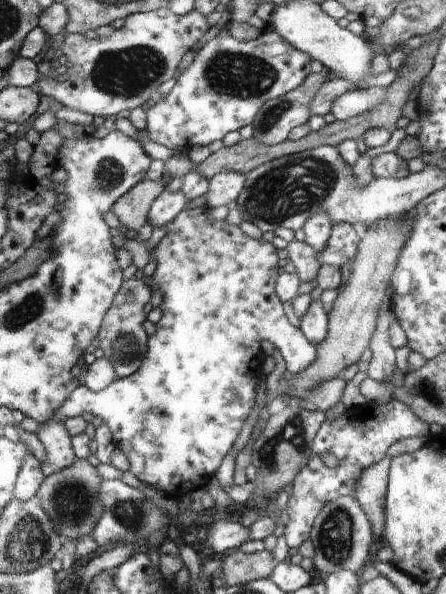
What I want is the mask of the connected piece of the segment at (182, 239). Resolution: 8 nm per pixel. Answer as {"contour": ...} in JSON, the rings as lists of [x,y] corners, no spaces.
{"contour":[[[207,204],[193,209],[184,209],[173,221],[169,221],[164,226],[167,234],[156,245],[153,256],[153,259],[157,261],[156,269],[153,275],[146,279],[150,287],[157,286],[157,289],[161,291],[162,300],[160,308],[163,315],[156,325],[156,334],[148,336],[148,348],[140,369],[129,377],[116,379],[109,387],[105,387],[103,391],[98,391],[97,393],[87,386],[81,385],[79,389],[76,389],[72,393],[72,396],[67,401],[63,401],[63,405],[57,409],[57,413],[53,413],[54,419],[61,419],[63,421],[67,418],[85,415],[87,412],[89,412],[89,415],[93,415],[93,417],[96,415],[97,417],[101,417],[111,431],[114,447],[118,447],[119,451],[125,453],[127,459],[129,459],[131,473],[141,483],[147,483],[153,489],[162,491],[165,495],[174,498],[178,495],[183,495],[183,493],[191,493],[191,491],[203,487],[209,481],[211,475],[216,475],[216,471],[221,465],[223,458],[229,453],[233,447],[233,443],[237,440],[243,423],[247,420],[253,406],[256,404],[257,386],[260,380],[265,377],[263,362],[267,355],[261,350],[261,341],[271,341],[274,347],[279,349],[285,360],[286,369],[289,370],[289,373],[293,373],[293,375],[297,375],[299,371],[303,371],[303,369],[309,367],[315,361],[316,355],[316,346],[311,345],[307,341],[307,338],[300,331],[299,327],[295,327],[295,325],[292,325],[287,320],[283,309],[283,302],[276,294],[277,276],[279,275],[279,265],[277,265],[277,261],[279,261],[279,257],[277,256],[278,249],[265,239],[257,240],[245,235],[237,225],[229,225],[223,219],[217,220],[213,218],[210,211],[211,207],[207,207]]]}

